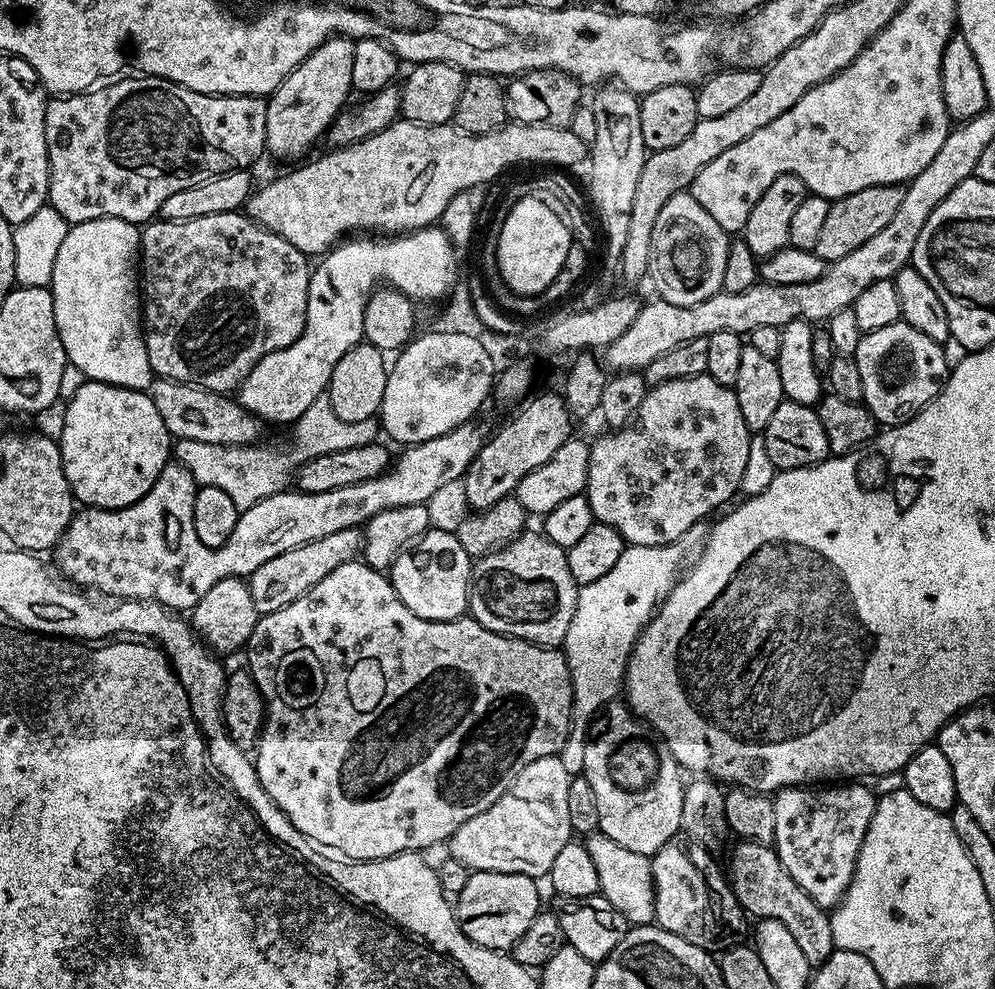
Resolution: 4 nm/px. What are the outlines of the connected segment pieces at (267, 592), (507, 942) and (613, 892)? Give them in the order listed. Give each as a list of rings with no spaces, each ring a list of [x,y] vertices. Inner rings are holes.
[[[360,528],[338,530],[338,534],[326,534],[326,538],[318,538],[314,542],[306,542],[302,546],[294,546],[294,550],[286,550],[286,554],[278,554],[278,558],[270,558],[270,562],[262,562],[258,570],[246,577],[250,598],[254,598],[254,606],[261,616],[274,610],[282,610],[282,606],[290,606],[294,598],[302,598],[310,586],[318,586],[330,570],[338,570],[346,562],[357,559],[362,552],[362,532]]]
[[[472,872],[468,877],[466,886],[454,898],[454,911],[456,920],[460,923],[462,934],[470,938],[470,942],[478,942],[478,946],[495,948],[497,950],[511,950],[522,938],[526,930],[530,930],[530,922],[542,910],[540,892],[536,889],[537,881],[531,876],[522,874],[502,874],[501,872]]]
[[[597,830],[583,841],[584,849],[590,854],[590,859],[594,862],[594,870],[598,870],[598,886],[600,887],[599,895],[606,898],[606,902],[610,902],[610,906],[614,906],[614,910],[618,910],[618,914],[622,914],[622,918],[626,918],[629,925],[635,926],[637,924],[651,924],[655,921],[654,914],[654,882],[652,881],[652,861],[647,856],[642,854],[634,854],[634,850],[626,850],[626,846],[618,846],[618,842],[614,842],[610,837],[605,836],[603,832]]]

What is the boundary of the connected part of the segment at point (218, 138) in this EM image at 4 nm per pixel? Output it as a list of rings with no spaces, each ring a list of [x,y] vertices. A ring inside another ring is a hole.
[[[128,74],[95,90],[49,99],[46,106],[50,170],[47,203],[69,225],[98,218],[122,218],[143,226],[159,213],[162,202],[170,194],[239,168],[251,169],[251,164],[266,152],[267,109],[267,103],[259,96],[207,96],[173,80],[143,74]]]

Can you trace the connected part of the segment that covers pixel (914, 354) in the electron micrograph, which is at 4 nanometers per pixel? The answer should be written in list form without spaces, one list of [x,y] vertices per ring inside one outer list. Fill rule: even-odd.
[[[903,322],[882,326],[882,330],[863,333],[854,359],[862,378],[862,394],[864,395],[862,403],[865,408],[872,411],[872,417],[880,426],[904,424],[917,412],[921,412],[939,394],[950,371],[942,345],[934,342],[934,338],[926,338],[922,330],[914,330],[914,326]]]

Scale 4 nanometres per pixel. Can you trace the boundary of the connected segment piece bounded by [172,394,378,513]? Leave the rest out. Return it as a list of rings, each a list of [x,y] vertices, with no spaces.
[[[325,394],[314,398],[314,402],[310,402],[310,406],[306,406],[295,424],[291,425],[292,445],[289,448],[275,448],[272,444],[260,448],[256,444],[227,445],[180,439],[175,441],[172,452],[177,463],[190,470],[199,487],[216,486],[225,491],[241,513],[250,506],[285,491],[293,483],[299,464],[305,464],[310,458],[318,458],[322,454],[330,454],[334,450],[332,424],[336,426],[337,432],[335,443],[341,448],[371,444],[377,439],[378,424],[375,419],[354,422],[336,420],[334,424],[330,398]]]

